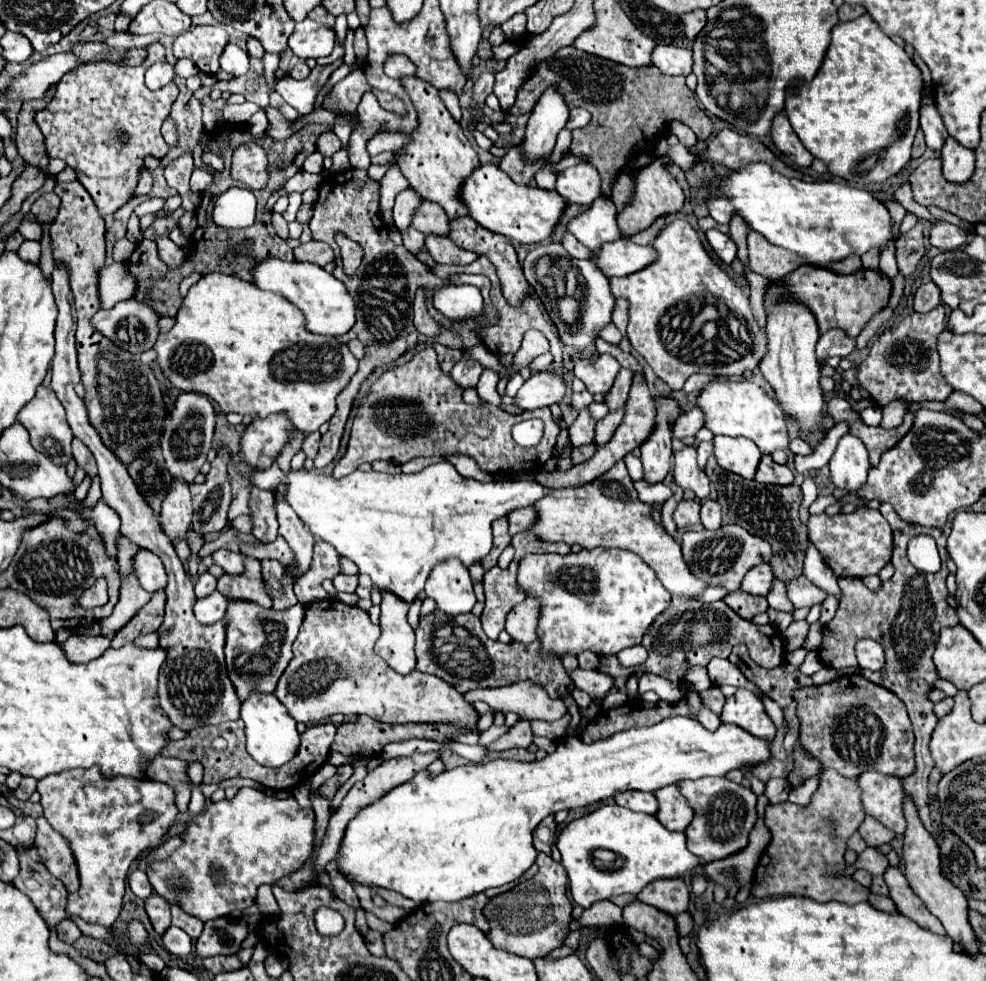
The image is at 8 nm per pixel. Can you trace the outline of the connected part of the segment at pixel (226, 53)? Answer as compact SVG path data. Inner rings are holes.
M227 44L219 56L219 64L221 64L221 70L225 70L233 76L243 76L249 70L249 56L239 46Z

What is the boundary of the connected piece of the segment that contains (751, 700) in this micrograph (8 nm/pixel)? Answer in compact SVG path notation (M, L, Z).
M737 688L737 692L731 698L727 698L723 712L721 712L721 722L737 724L749 734L767 736L771 740L775 738L775 732L777 732L777 728L765 714L761 700L745 688Z

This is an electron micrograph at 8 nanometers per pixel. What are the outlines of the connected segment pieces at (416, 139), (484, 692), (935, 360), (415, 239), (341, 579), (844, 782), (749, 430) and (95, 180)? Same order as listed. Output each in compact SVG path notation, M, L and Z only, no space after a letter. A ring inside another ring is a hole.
M403 76L401 84L417 110L417 128L405 134L411 138L411 142L401 148L397 166L409 184L421 194L421 198L441 204L449 218L465 216L467 210L463 210L463 204L459 202L459 182L471 174L471 170L479 164L479 158L459 122L453 120L441 102L437 88L417 76Z
M517 682L513 686L500 688L478 688L463 694L467 702L486 702L496 712L515 712L527 720L559 720L567 708L561 700L551 700L547 692L533 682ZM497 692L497 694L493 694ZM491 694L491 700L489 700Z
M943 304L931 312L909 314L895 330L887 330L871 348L867 360L859 366L857 380L869 390L881 406L889 404L895 398L923 402L923 400L947 400L951 386L943 382L939 374L939 356L935 354L935 338L939 330L947 328L947 316Z
M409 228L405 234L403 234L403 246L411 252L411 254L419 254L425 246L425 236L415 230L415 228Z
M337 574L335 578L333 578L333 586L335 586L335 590L341 590L341 592L355 592L355 588L357 588L357 574L353 574L353 576L349 576L349 574Z
M831 768L819 770L819 788L807 806L799 806L789 800L769 804L765 810L765 822L771 826L773 840L755 870L751 896L755 900L775 896L807 896L819 902L865 902L869 898L869 888L861 886L851 876L845 876L847 864L843 860L847 840L853 832L857 832L863 818L865 812L861 808L857 780L843 778Z
M751 380L707 382L697 396L697 408L701 408L701 412L705 414L705 428L713 434L751 438L763 454L785 450L789 446L783 408L761 386L755 386Z
M155 42L145 50L147 58L135 68L95 62L71 70L61 78L57 94L47 108L35 114L35 122L47 142L47 156L65 160L65 164L77 172L77 180L89 190L103 218L115 214L131 200L143 156L153 154L155 158L163 158L167 154L161 124L177 100L179 88L175 82L169 82L161 90L149 90L145 86L145 70L155 62L165 62L165 48ZM117 130L129 134L127 146L115 140Z

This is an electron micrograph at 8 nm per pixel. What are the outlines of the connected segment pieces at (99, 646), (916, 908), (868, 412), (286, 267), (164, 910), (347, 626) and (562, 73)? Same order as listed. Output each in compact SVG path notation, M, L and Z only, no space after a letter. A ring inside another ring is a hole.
M97 634L97 636L69 636L63 642L63 650L71 662L85 664L89 660L99 658L109 648L109 644L111 644L111 640L101 634Z
M889 866L883 874L883 880L889 888L889 896L893 898L897 910L911 918L913 922L917 922L921 928L927 928L935 934L943 934L943 924L925 908L925 904L915 896L915 892L911 890L911 886L907 884L907 878L893 866Z
M869 406L869 408L861 410L861 418L863 418L863 422L869 424L869 426L879 426L879 424L881 424L881 418L883 418L881 406Z
M267 258L253 266L251 276L261 290L277 292L293 302L305 316L305 328L313 334L341 336L355 324L355 304L345 284L313 262L285 262L279 258Z
M151 894L151 898L145 900L145 910L149 914L149 920L155 928L157 934L163 934L169 926L171 926L171 912L169 912L169 902L159 896L159 894Z
M319 600L311 604L303 604L305 618L299 628L299 636L293 642L293 658L289 666L285 668L283 676L277 682L275 696L283 706L287 708L289 716L303 724L315 724L321 720L327 720L333 714L345 714L345 716L357 716L367 714L379 722L391 722L391 724L403 724L403 722L455 722L459 726L473 726L479 720L479 714L467 704L461 694L441 678L433 674L425 674L419 670L413 670L411 674L397 674L391 670L375 652L375 630L379 626L371 624L369 614L357 606L347 606L339 600Z
M573 46L557 50L557 54L535 66L531 76L519 88L517 100L511 106L509 114L521 116L525 112L531 112L539 96L549 86L559 86L559 94L565 98L565 104L569 108L579 106L591 112L593 120L589 122L589 126L581 132L573 132L571 152L587 156L589 162L597 168L603 180L605 196L611 194L613 176L627 164L629 156L637 152L647 152L655 136L665 132L671 120L681 120L691 126L699 140L707 140L713 132L709 116L705 114L705 110L699 108L697 98L687 88L683 76L661 74L655 66L629 68L611 60L601 60L591 54L583 54Z

